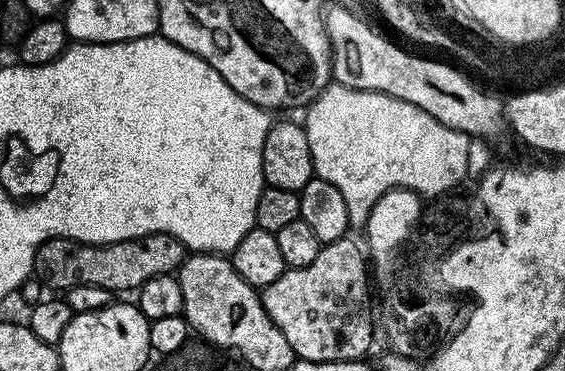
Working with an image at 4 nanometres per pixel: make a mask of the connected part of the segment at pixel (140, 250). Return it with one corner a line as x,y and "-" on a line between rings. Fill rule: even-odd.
154,232
141,238
133,238
116,244
82,244
58,236
45,241
35,251
34,275
48,289
66,290
73,286
101,286
112,294
134,293
149,278
178,273
187,259
189,249
173,234

